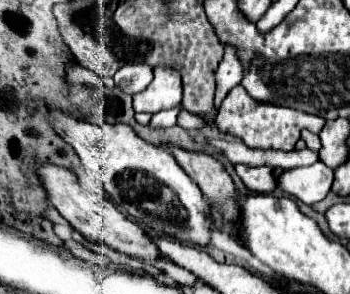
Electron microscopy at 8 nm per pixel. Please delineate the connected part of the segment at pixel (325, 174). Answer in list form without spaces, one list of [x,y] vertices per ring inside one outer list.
[[[318,161],[314,165],[288,169],[282,175],[278,175],[278,189],[282,189],[284,193],[296,197],[306,205],[312,205],[328,195],[332,179],[334,173],[330,171],[330,167]]]

